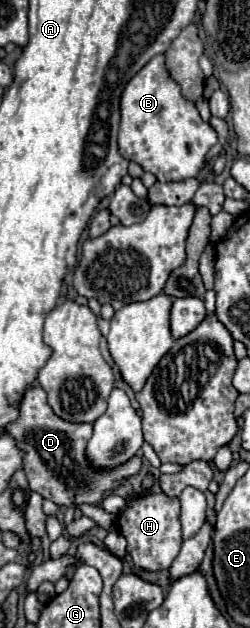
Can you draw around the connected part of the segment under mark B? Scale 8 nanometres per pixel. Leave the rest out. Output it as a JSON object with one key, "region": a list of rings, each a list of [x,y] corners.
{"region":[[[154,56],[122,90],[118,152],[152,172],[160,182],[192,178],[204,166],[206,152],[218,142],[216,130],[204,122],[196,104],[182,98],[178,82],[166,74],[166,56]]]}

